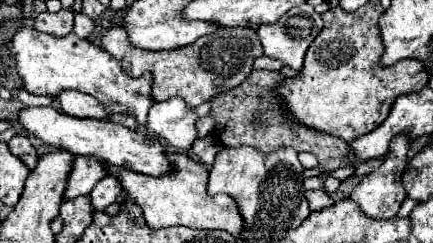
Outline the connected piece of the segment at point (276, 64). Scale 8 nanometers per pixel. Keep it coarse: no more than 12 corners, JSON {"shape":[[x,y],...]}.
{"shape":[[269,56],[257,58],[255,68],[281,70],[285,64]]}

